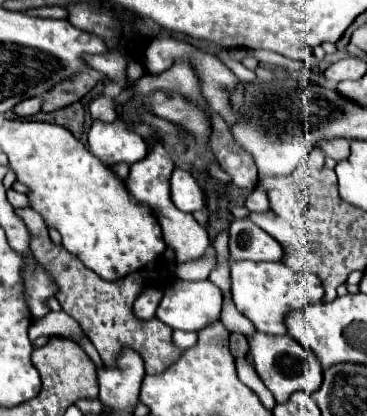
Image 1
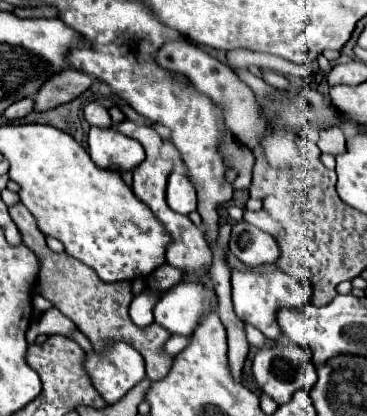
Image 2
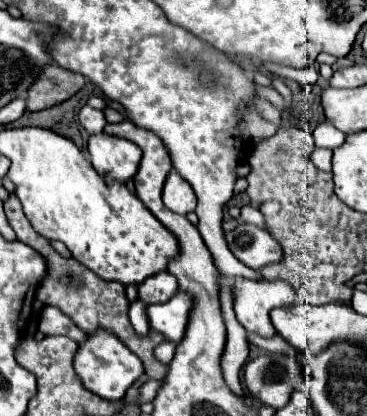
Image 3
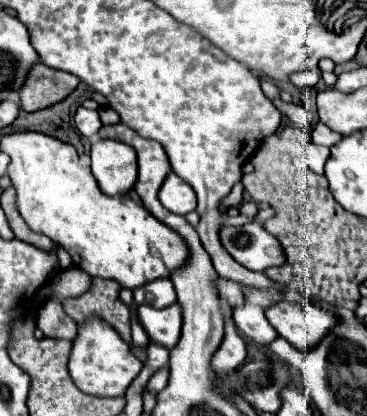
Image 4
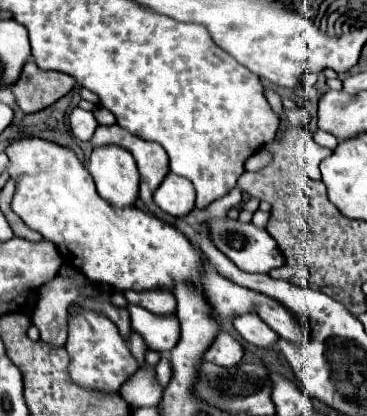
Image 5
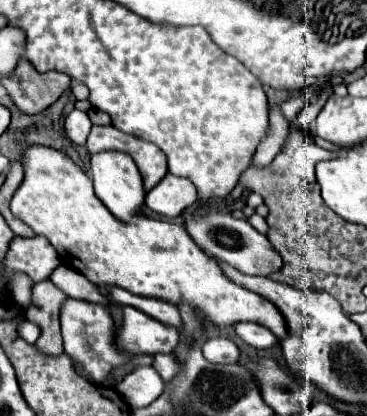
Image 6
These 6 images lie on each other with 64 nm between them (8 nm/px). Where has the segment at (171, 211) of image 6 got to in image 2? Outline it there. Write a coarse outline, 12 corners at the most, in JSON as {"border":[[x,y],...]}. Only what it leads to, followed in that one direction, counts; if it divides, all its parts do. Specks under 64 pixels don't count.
{"border":[[170,174],[166,202],[174,212],[196,210],[196,192],[188,176]]}

